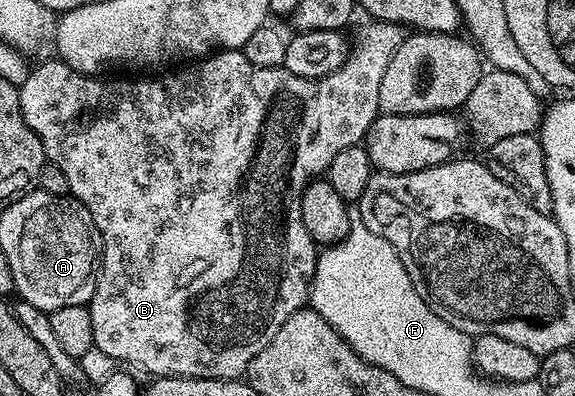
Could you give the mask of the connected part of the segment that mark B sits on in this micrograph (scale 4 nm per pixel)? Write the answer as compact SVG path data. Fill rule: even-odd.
M368 20L368 23L357 32L356 39L354 37L351 39L348 58L342 64L342 68L338 68L321 78L294 76L289 70L283 68L278 70L274 68L254 68L254 64L250 64L250 60L246 60L243 49L217 50L199 60L193 61L191 64L185 65L183 68L176 68L171 72L161 73L164 74L161 78L136 78L133 82L128 78L112 78L116 76L85 76L59 60L44 60L29 69L26 80L18 88L22 116L29 128L38 136L38 140L42 140L45 159L58 164L58 168L62 168L62 173L65 174L66 180L70 184L71 197L78 199L88 209L90 216L94 216L94 224L102 236L104 253L100 256L100 274L96 277L96 287L94 288L92 301L87 305L90 312L90 320L94 324L95 349L106 352L106 356L113 358L117 364L129 362L130 365L137 366L140 370L145 370L148 376L231 378L236 380L241 376L247 375L250 360L254 360L254 356L258 356L258 352L262 352L262 348L266 348L266 344L270 344L270 340L274 340L274 335L277 334L278 328L282 328L282 324L286 324L286 320L290 320L290 316L294 316L294 312L305 309L310 302L310 291L312 288L312 277L316 271L318 246L317 243L313 242L310 232L306 232L306 224L302 224L302 192L308 187L309 182L319 179L327 171L330 160L334 160L334 156L338 156L338 152L342 152L342 148L350 148L363 143L370 124L381 113L380 105L378 104L378 88L382 88L382 76L386 72L386 64L390 64L390 56L394 56L396 49L404 43L405 37L405 27L399 22Z

